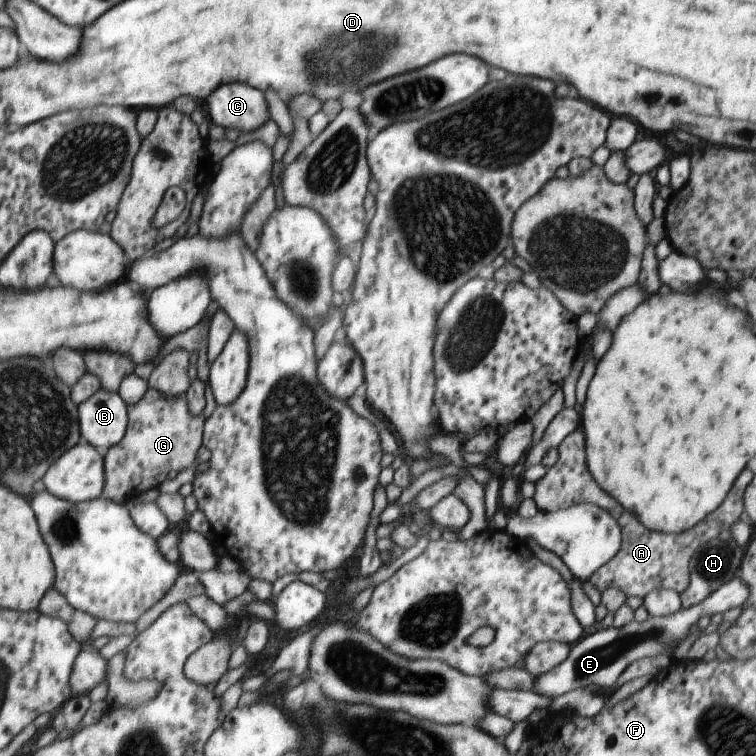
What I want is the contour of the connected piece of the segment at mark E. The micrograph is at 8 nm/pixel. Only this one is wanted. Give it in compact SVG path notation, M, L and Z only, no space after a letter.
M733 579L722 584L715 592L712 592L705 600L690 606L681 608L676 613L664 617L647 617L642 622L631 621L623 628L600 628L586 632L579 641L570 645L567 658L543 674L535 676L531 692L545 696L545 698L555 698L575 690L575 688L586 688L591 691L596 690L595 686L605 686L603 692L607 695L615 692L609 686L617 680L617 676L629 666L631 662L645 658L645 656L661 656L669 654L673 644L681 638L685 638L687 630L697 623L701 616L713 616L717 612L723 613L729 608L741 606L749 596L749 588L741 579Z

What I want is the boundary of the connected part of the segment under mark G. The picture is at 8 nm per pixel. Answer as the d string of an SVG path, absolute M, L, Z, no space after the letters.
M149 388L145 396L129 407L129 429L125 434L124 440L121 440L117 446L108 449L103 453L105 457L105 488L104 494L118 503L130 502L135 497L152 489L153 486L159 486L167 478L167 474L179 472L189 468L195 462L195 454L201 446L201 434L204 434L203 422L205 418L203 413L199 416L189 414L188 403L185 396L179 398L165 398L165 394Z

